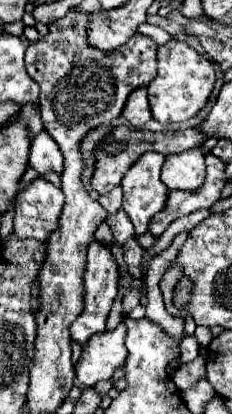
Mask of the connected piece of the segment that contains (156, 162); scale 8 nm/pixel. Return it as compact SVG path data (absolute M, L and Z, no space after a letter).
M146 152L138 162L126 172L122 180L124 202L122 208L130 216L136 236L148 232L148 224L158 214L168 200L168 188L160 180L164 156L158 152Z

